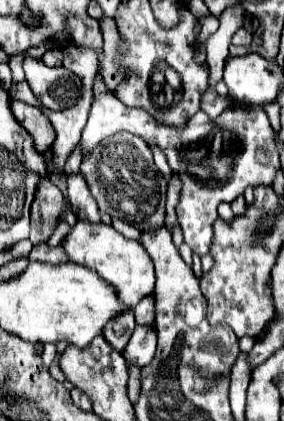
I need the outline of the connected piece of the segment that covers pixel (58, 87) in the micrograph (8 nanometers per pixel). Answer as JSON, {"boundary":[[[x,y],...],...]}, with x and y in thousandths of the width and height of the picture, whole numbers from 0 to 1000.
{"boundary":[[[109,133],[81,138],[81,166],[88,166],[88,190],[123,223],[123,233],[173,261],[229,261],[264,252],[264,233],[285,228],[285,190],[236,162],[173,162],[151,152],[151,143],[123,143]]]}

